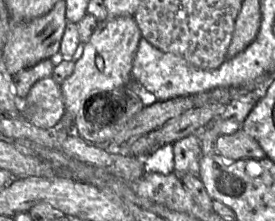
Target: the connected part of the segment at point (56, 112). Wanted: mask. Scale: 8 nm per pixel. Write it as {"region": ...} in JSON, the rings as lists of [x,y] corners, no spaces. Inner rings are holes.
{"region":[[[52,76],[37,81],[21,102],[23,116],[39,128],[53,128],[65,113],[61,86]]]}

